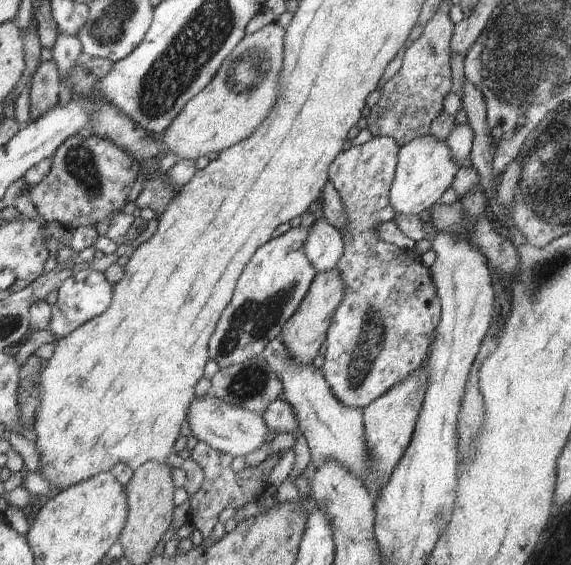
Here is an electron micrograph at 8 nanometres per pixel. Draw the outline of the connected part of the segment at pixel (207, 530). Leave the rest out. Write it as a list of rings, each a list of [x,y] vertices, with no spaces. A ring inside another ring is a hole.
[[[199,441],[195,449],[190,451],[190,458],[195,461],[205,474],[205,480],[201,489],[189,499],[189,524],[193,525],[207,539],[213,534],[213,530],[219,523],[219,516],[225,507],[241,508],[251,501],[259,498],[259,491],[263,489],[265,479],[269,477],[271,471],[281,463],[285,451],[277,453],[277,457],[268,456],[258,467],[246,466],[245,469],[235,473],[231,468],[234,458],[231,455],[212,449],[207,443]]]

